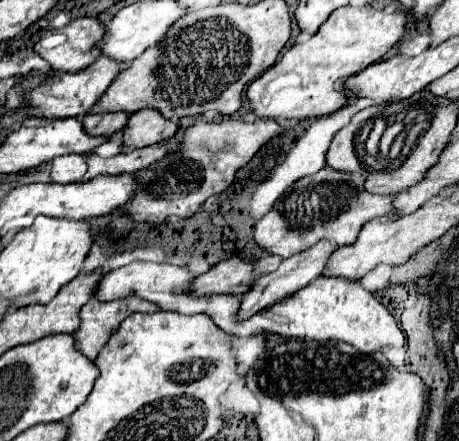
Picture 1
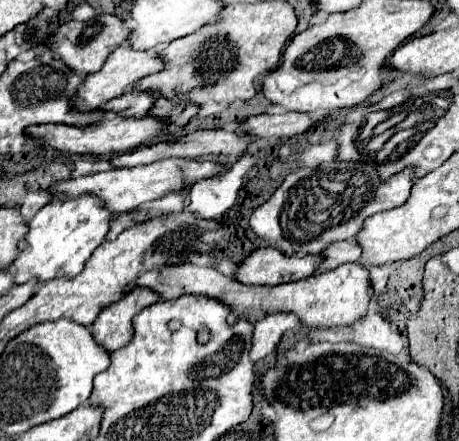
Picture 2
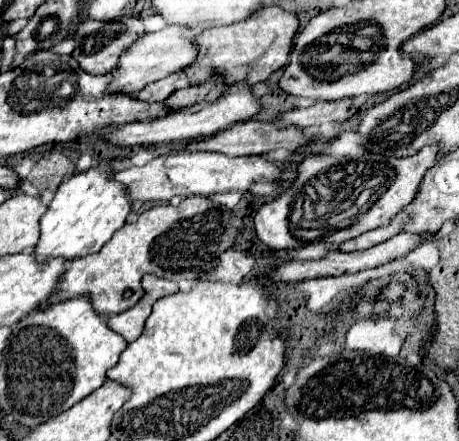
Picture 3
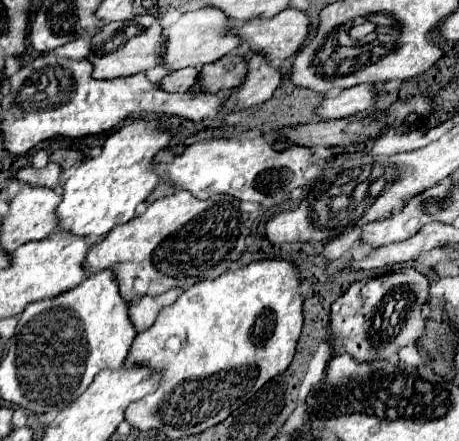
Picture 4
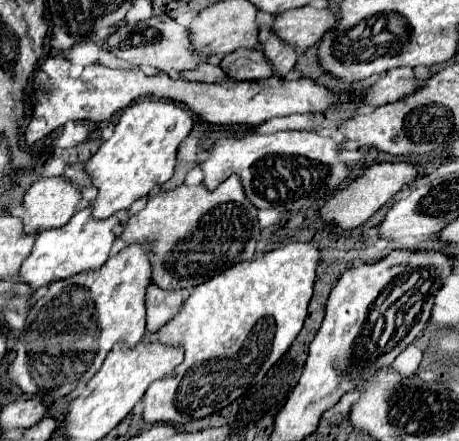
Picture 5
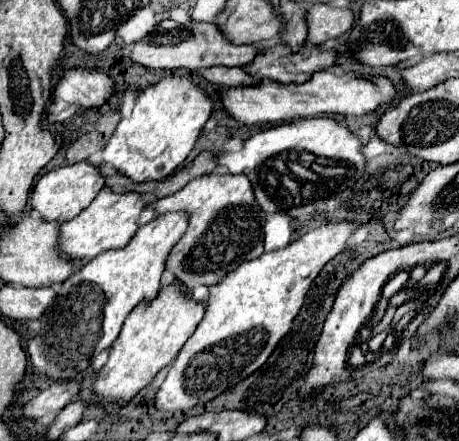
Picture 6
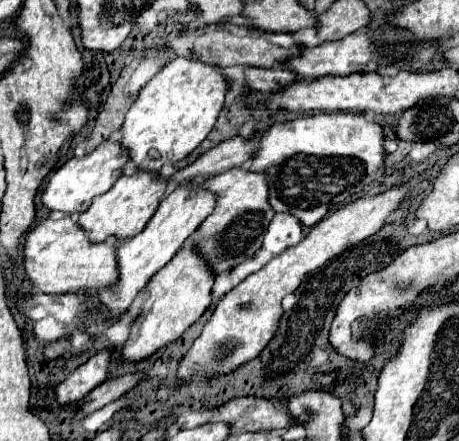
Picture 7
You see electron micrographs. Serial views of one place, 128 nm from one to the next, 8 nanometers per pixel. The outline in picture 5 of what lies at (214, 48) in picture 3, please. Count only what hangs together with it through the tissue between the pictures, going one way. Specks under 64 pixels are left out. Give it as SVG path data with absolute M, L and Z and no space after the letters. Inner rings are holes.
M302 6L296 10L288 10L278 14L272 22L274 32L288 44L296 46L300 52L318 44L326 32L334 28L338 16L328 8L312 8Z

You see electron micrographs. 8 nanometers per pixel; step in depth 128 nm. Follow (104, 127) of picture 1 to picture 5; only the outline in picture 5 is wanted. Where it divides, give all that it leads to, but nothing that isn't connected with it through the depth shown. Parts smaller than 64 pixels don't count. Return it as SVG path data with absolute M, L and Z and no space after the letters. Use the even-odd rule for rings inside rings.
M200 64L200 68L196 70L186 70L184 72L186 80L194 80L194 82L224 82L228 80L228 76L224 76L224 70L218 64Z

